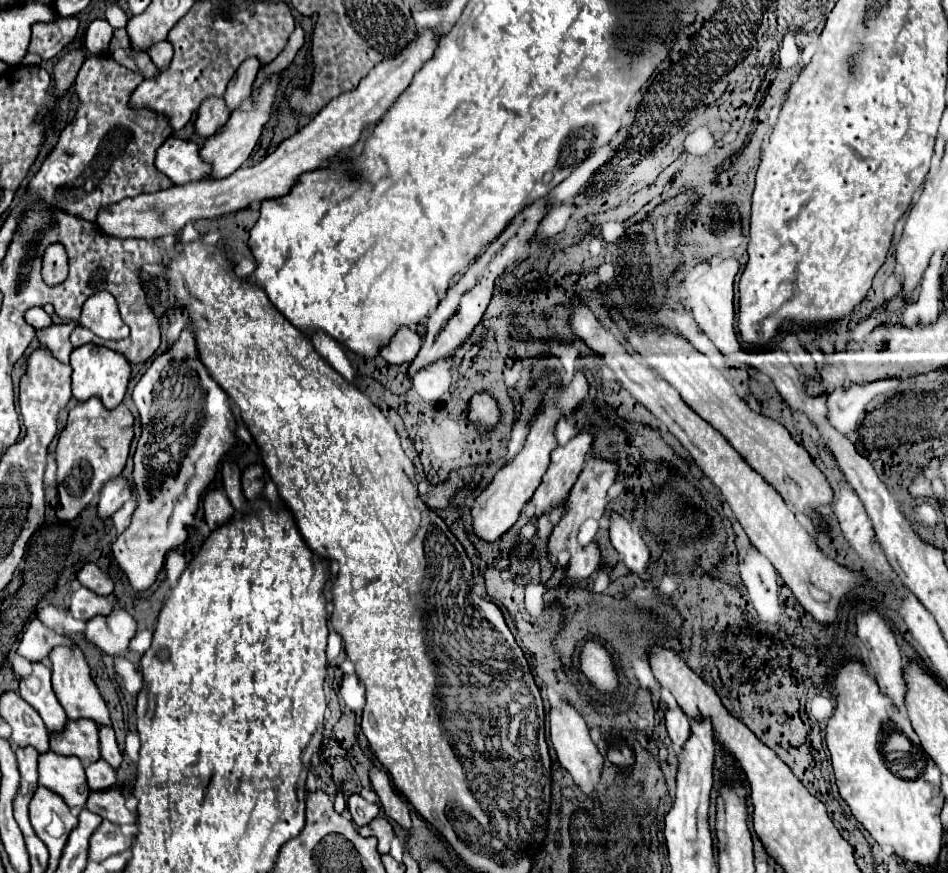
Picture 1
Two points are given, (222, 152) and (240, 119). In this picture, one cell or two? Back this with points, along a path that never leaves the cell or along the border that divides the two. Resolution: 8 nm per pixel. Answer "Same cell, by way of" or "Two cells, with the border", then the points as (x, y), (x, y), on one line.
Same cell, by way of (232, 139)

